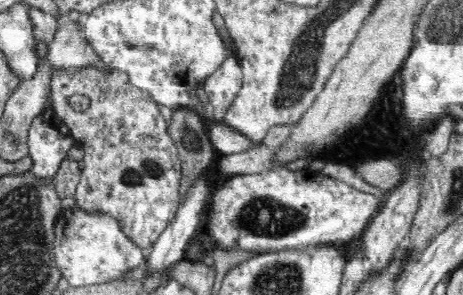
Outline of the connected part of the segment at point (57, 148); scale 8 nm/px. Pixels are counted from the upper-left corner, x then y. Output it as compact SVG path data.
M52 103L50 105L50 107L42 109L42 113L38 117L34 117L27 135L28 156L33 161L33 168L29 171L42 181L50 181L54 177L59 169L59 163L62 162L63 151L70 149L71 138L73 137L70 128L56 116Z

